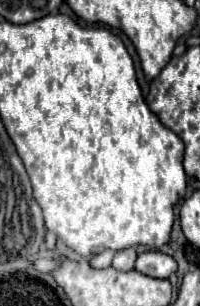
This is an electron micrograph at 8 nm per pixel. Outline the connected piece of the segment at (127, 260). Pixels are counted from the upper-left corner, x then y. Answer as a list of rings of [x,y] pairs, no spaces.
[[[125,249],[125,251],[121,251],[121,253],[115,255],[115,261],[121,259],[121,261],[119,261],[119,269],[133,269],[135,257],[137,257],[137,251],[135,251],[135,253],[129,253],[129,249]]]

